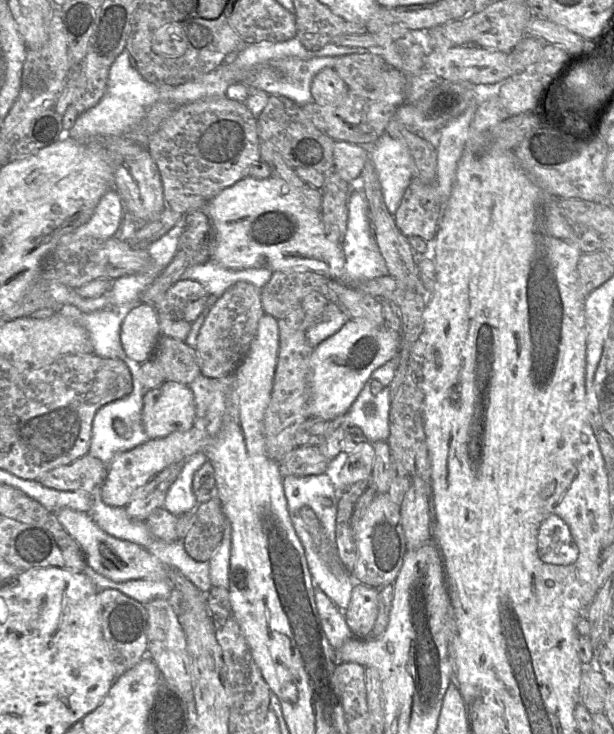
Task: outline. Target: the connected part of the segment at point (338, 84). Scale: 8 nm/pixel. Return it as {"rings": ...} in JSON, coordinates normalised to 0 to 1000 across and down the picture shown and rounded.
{"rings":[[[528,93],[507,113],[507,128],[520,143],[542,142],[560,134],[568,119],[542,93]]]}

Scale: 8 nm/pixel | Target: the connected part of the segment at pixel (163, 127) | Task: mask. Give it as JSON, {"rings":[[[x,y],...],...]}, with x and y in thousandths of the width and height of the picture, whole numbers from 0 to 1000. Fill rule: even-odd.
{"rings":[[[347,131],[293,143],[243,187],[239,203],[264,247],[272,282],[303,293],[331,285],[362,257],[404,240],[407,228],[423,218],[420,166],[399,142],[370,131]]]}

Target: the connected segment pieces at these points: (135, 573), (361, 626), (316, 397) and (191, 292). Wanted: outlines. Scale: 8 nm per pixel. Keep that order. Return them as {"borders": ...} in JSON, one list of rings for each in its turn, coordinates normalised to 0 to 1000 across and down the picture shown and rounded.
{"borders":[[[[101,692],[91,696],[91,703],[109,726],[127,740],[142,771],[153,779],[186,793],[233,789],[275,792],[279,775],[274,771],[230,744],[187,733],[168,723],[143,698]]],[[[578,794],[570,823],[559,835],[578,869],[601,868],[616,839],[616,802]]],[[[596,433],[568,435],[544,456],[516,470],[505,490],[508,552],[507,569],[539,574],[567,561],[585,540],[606,508],[632,492],[647,486],[651,477],[651,458],[629,437],[625,441],[604,439]]],[[[292,381],[248,416],[257,432],[269,428],[280,437],[314,440],[334,421],[340,402],[326,386]]]]}

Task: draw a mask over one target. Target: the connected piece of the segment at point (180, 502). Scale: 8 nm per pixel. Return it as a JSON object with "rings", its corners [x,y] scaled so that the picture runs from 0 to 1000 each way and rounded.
{"rings":[[[322,616],[300,629],[296,642],[272,670],[264,692],[285,703],[316,696],[322,684],[313,668],[313,657],[316,646],[336,628],[336,620]]]}

